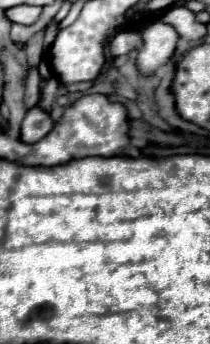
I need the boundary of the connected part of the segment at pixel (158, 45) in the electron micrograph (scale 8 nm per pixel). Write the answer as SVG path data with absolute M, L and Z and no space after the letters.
M151 21L143 29L141 37L143 37L143 45L137 55L137 65L143 75L149 75L159 65L165 65L173 57L179 35L173 25L167 25L163 21Z

